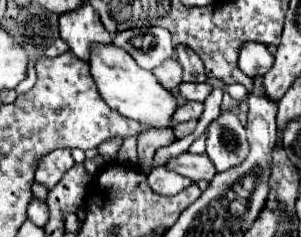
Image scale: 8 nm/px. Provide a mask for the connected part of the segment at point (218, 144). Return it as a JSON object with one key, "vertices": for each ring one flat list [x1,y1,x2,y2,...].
{"vertices":[[224,111,216,121,210,123,206,145,206,155,218,173,238,167,250,149,244,127,230,111]]}

